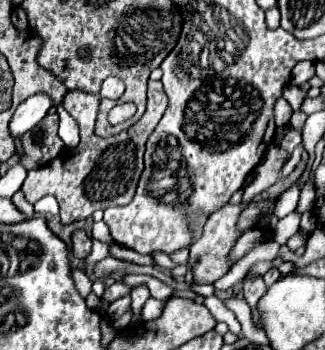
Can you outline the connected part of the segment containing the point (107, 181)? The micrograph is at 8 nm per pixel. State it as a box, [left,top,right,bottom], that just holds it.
[22,76,168,225]

